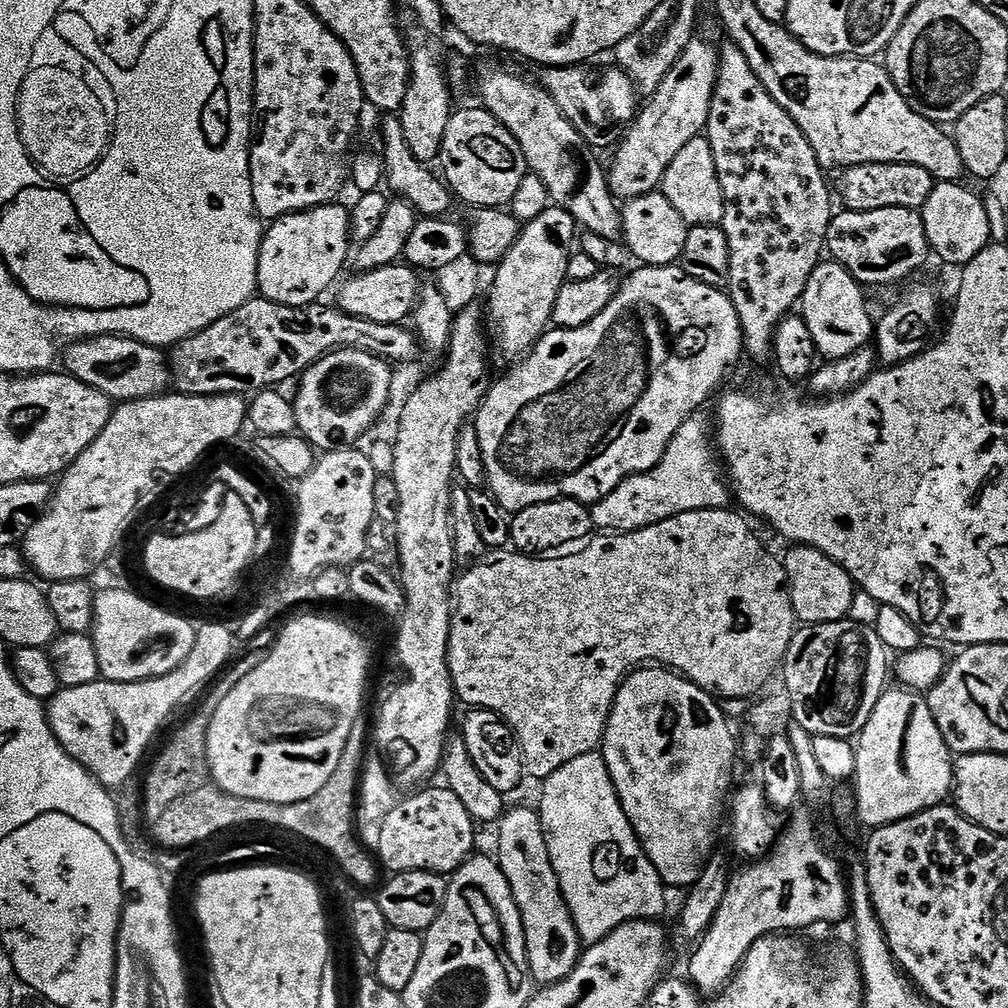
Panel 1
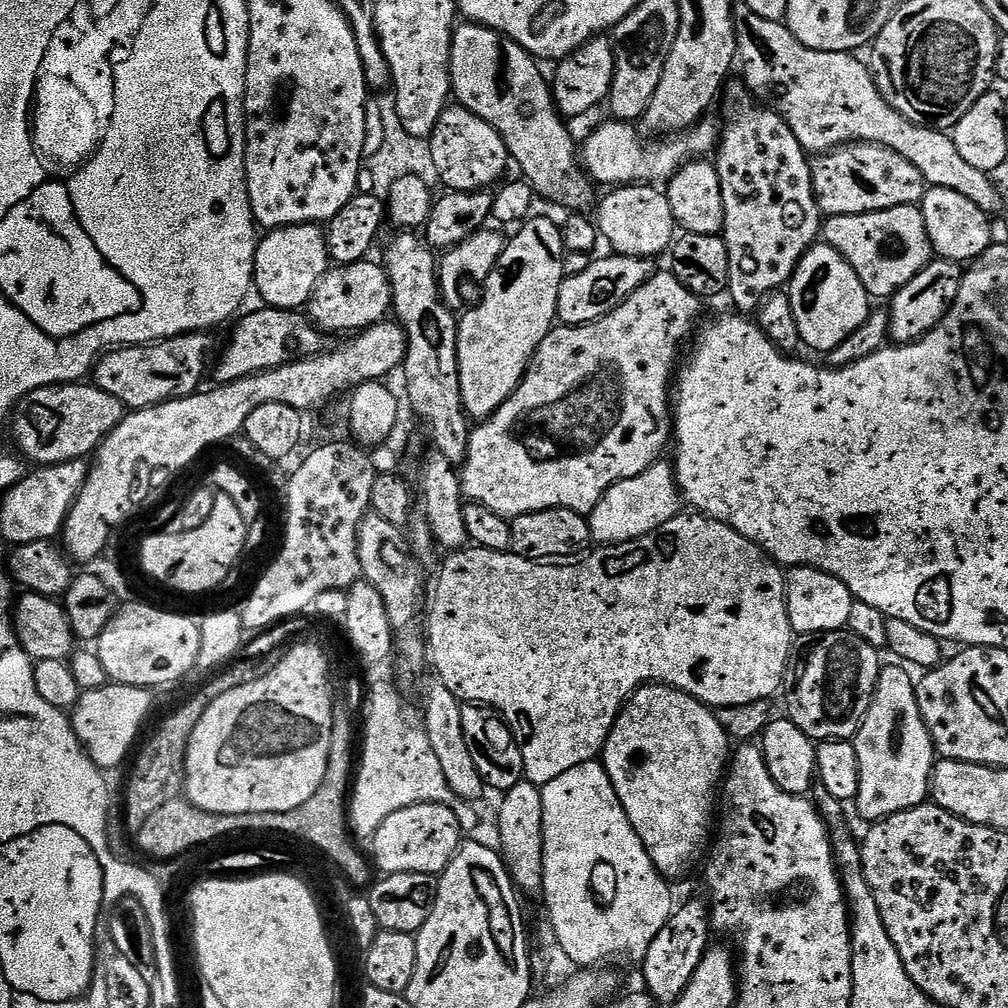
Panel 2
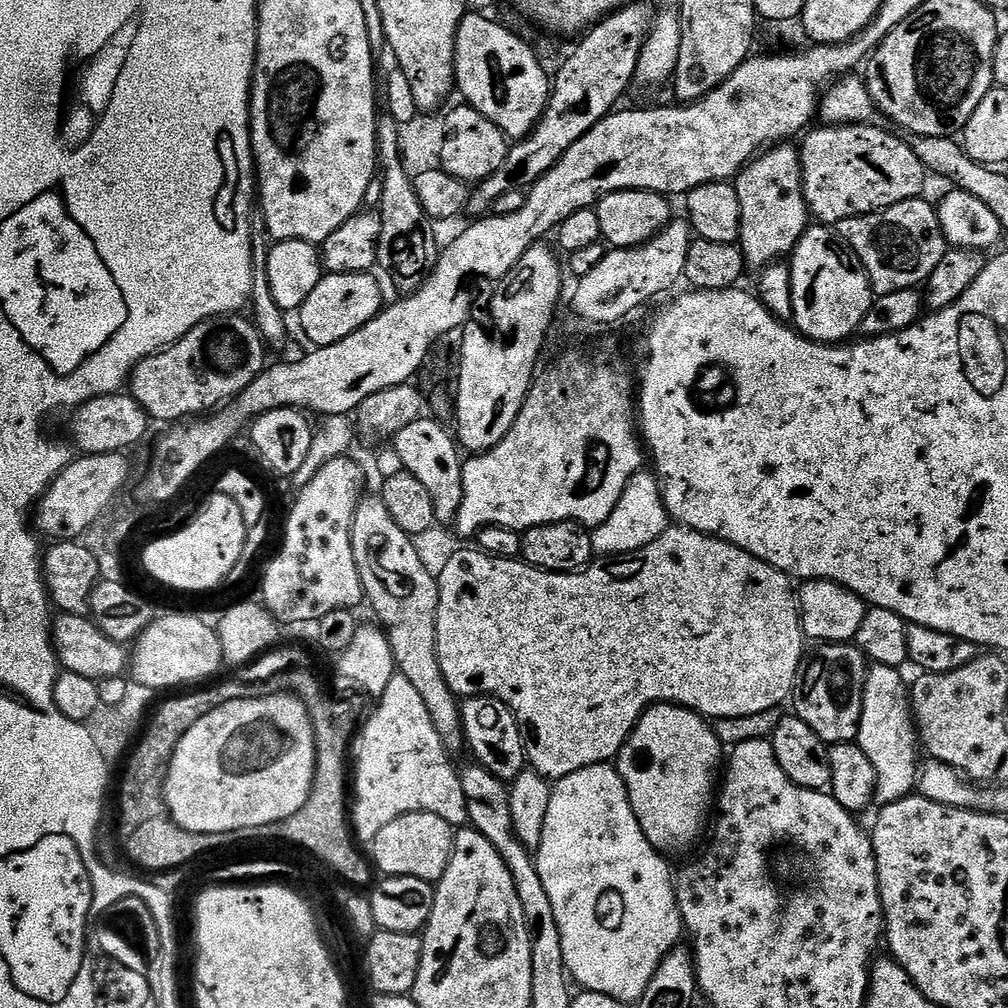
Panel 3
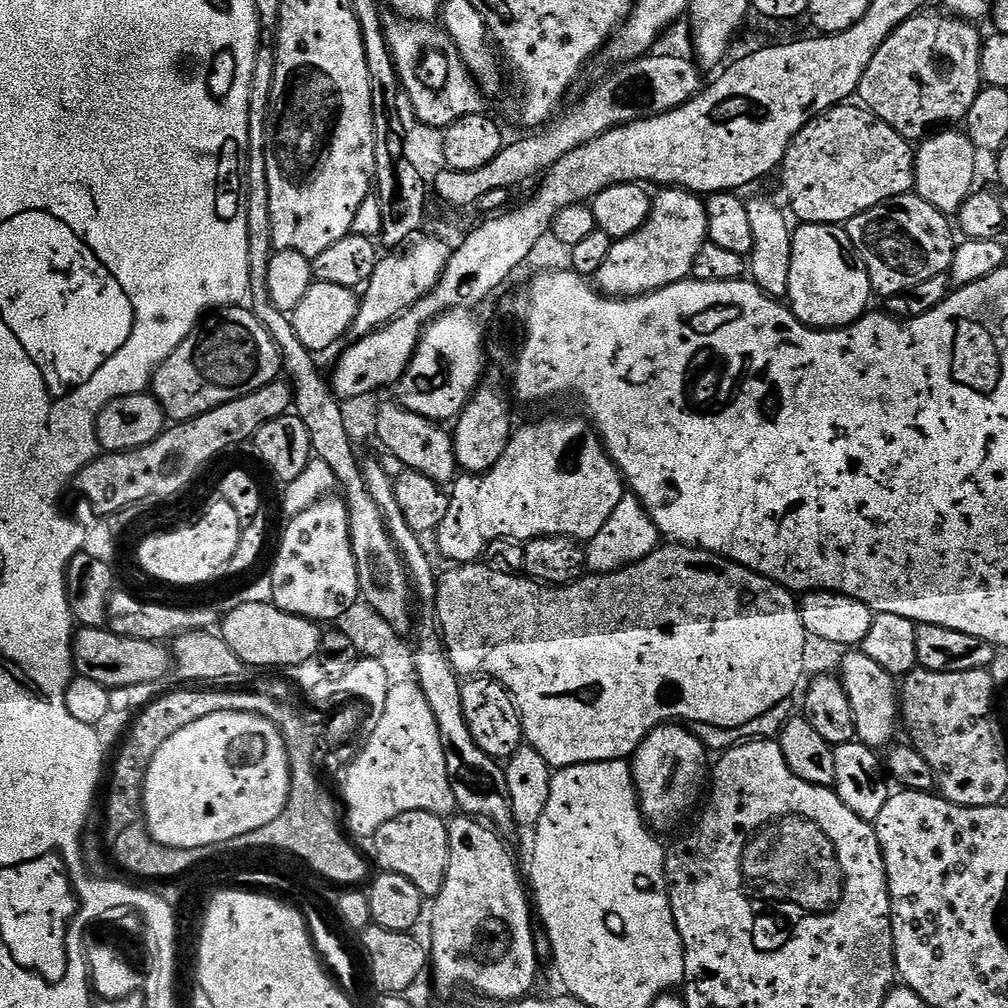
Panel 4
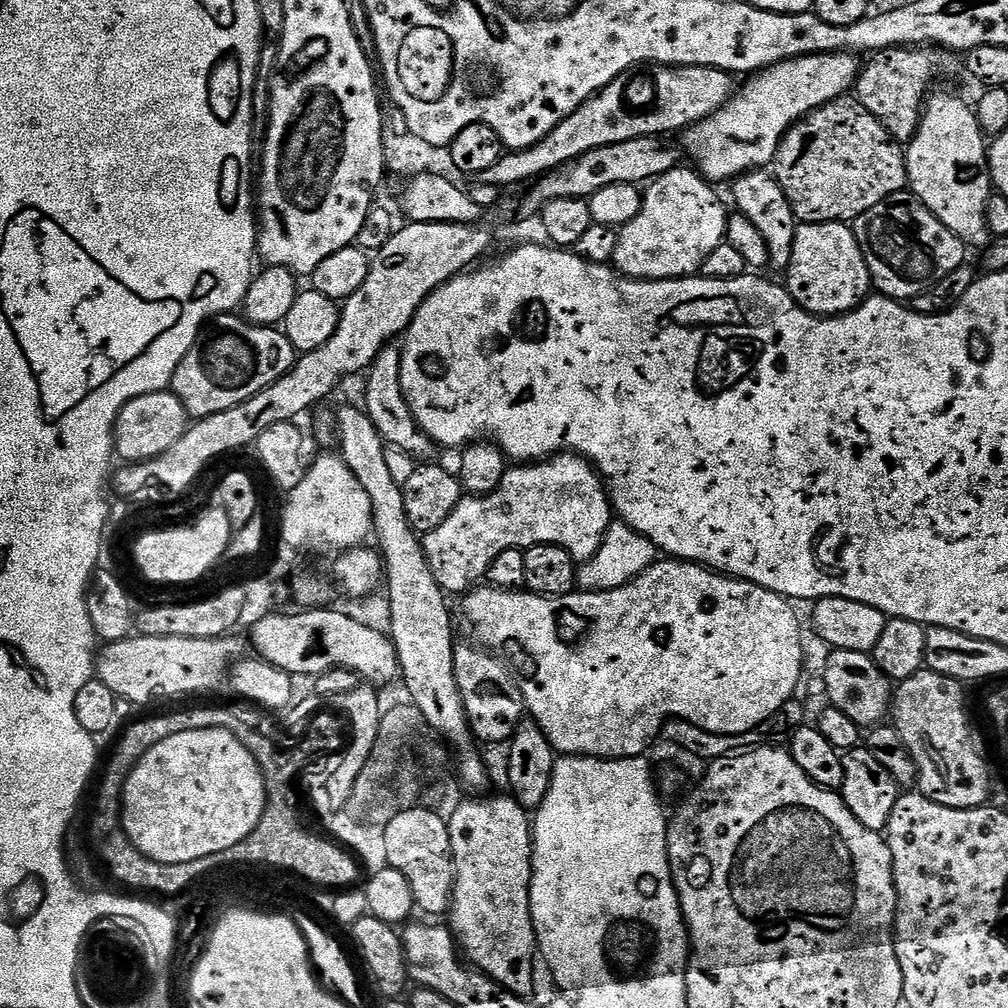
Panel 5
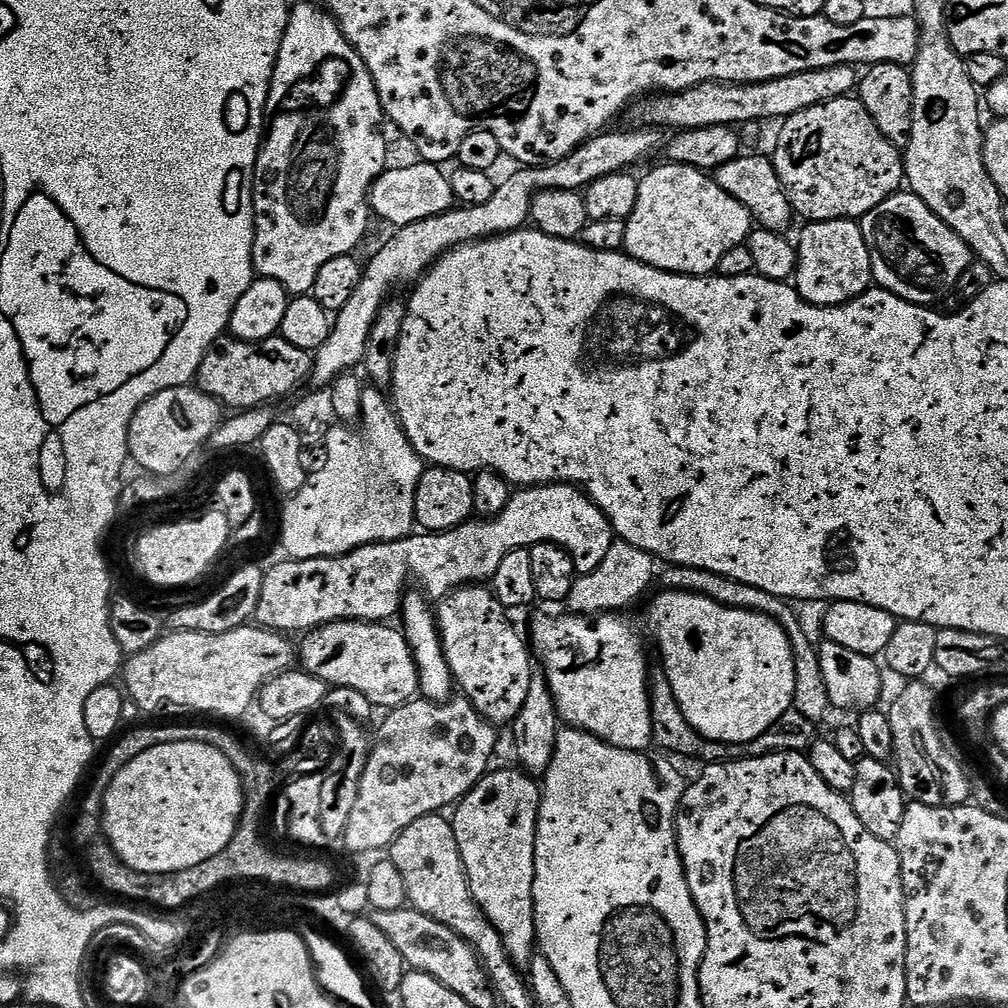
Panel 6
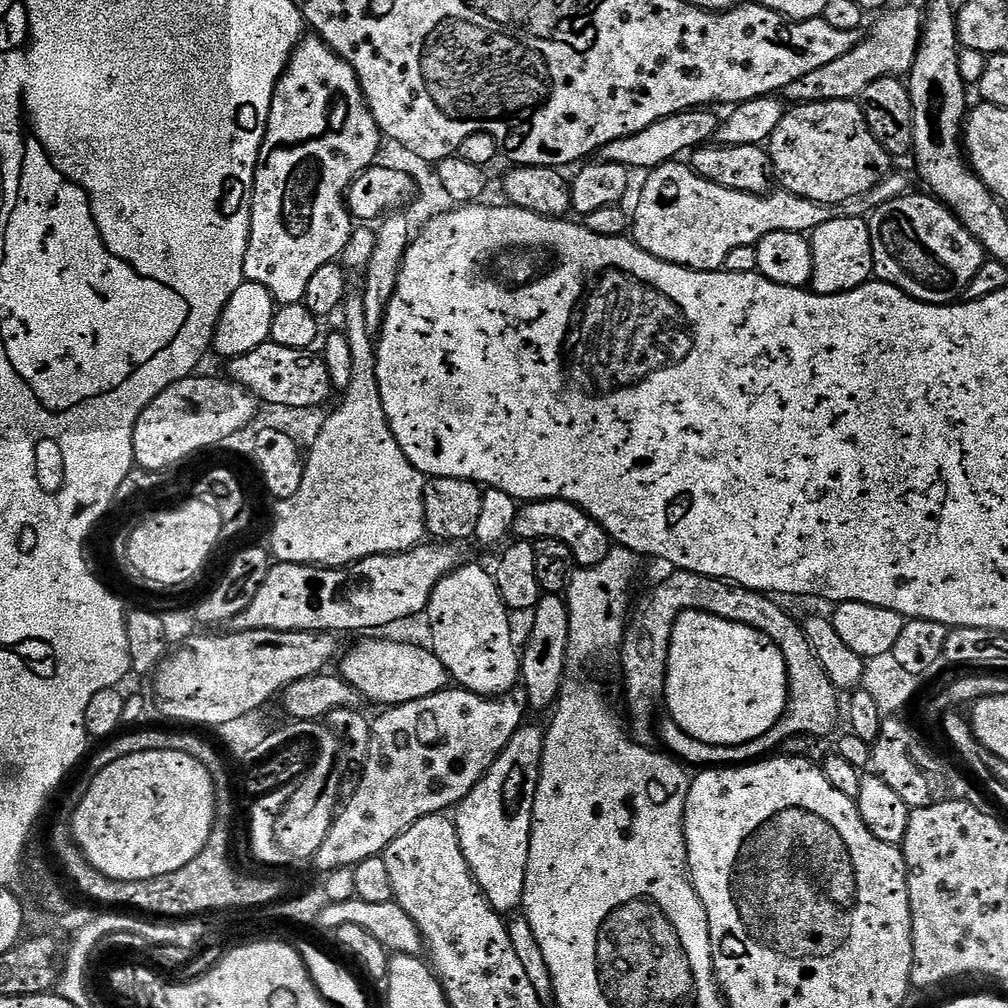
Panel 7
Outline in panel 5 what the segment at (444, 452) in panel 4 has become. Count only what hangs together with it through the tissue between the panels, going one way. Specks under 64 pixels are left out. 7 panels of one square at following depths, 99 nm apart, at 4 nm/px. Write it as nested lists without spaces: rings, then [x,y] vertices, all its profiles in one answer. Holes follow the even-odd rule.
[[[394,344],[388,345],[377,354],[376,361],[366,373],[363,407],[366,409],[370,422],[384,439],[385,445],[401,452],[407,452],[413,458],[428,458],[434,445],[432,439],[423,432],[402,394],[402,362],[400,361],[401,349]]]

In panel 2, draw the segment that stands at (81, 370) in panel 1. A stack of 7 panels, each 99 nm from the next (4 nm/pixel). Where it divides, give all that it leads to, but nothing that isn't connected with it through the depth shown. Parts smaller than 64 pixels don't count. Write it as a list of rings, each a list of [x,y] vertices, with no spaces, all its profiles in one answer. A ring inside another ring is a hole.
[[[190,332],[186,336],[175,336],[155,344],[137,344],[106,352],[96,362],[95,387],[118,398],[118,402],[122,402],[128,410],[150,408],[194,396],[201,391],[204,375],[210,372],[213,356],[212,340],[208,336],[211,335]]]

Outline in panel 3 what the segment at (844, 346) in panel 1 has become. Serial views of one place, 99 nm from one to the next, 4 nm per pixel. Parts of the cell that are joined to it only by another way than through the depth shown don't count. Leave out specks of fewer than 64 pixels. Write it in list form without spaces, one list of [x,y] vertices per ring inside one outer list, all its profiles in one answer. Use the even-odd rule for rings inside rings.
[[[811,225],[796,244],[790,257],[790,270],[792,297],[794,298],[792,322],[801,335],[816,343],[840,344],[847,341],[851,337],[850,334],[857,333],[862,318],[866,316],[867,310],[872,305],[874,293],[861,260],[853,248],[841,239],[839,233],[825,225]]]

